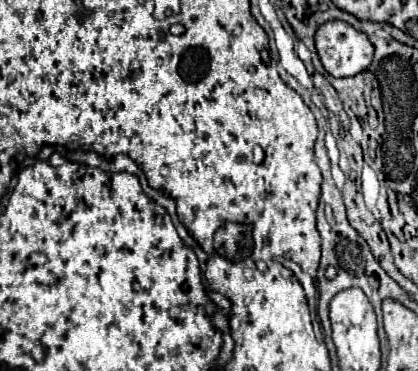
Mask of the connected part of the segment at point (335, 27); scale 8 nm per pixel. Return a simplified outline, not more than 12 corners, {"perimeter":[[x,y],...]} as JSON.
{"perimeter":[[341,20],[325,22],[315,44],[335,78],[363,72],[367,36]]}

